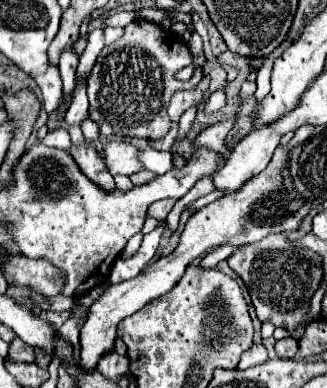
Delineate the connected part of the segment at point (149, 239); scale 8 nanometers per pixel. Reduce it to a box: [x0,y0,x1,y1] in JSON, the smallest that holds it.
[108,223,164,283]

